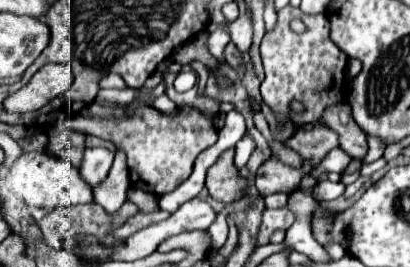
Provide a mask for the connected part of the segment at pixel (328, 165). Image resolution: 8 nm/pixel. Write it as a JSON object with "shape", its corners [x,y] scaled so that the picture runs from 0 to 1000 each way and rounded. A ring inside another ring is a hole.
{"shape":[[[829,554],[810,558],[778,614],[773,633],[759,640],[761,663],[776,682],[778,655],[790,644],[820,644],[837,648],[846,633],[846,618],[856,610],[859,592],[854,592],[839,566]]]}

